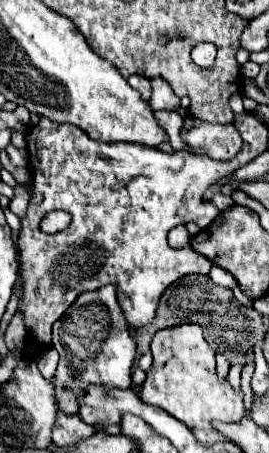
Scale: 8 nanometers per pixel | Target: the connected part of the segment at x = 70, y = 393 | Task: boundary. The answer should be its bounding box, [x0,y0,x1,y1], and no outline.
[51,286,135,414]

